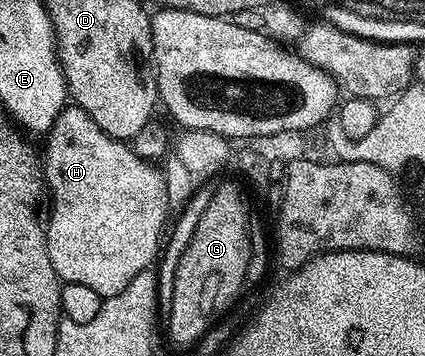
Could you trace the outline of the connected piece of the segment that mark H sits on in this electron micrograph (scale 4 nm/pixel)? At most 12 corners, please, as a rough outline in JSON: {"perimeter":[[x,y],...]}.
{"perimeter":[[65,106],[41,160],[49,262],[121,294],[160,255],[166,175]]}

